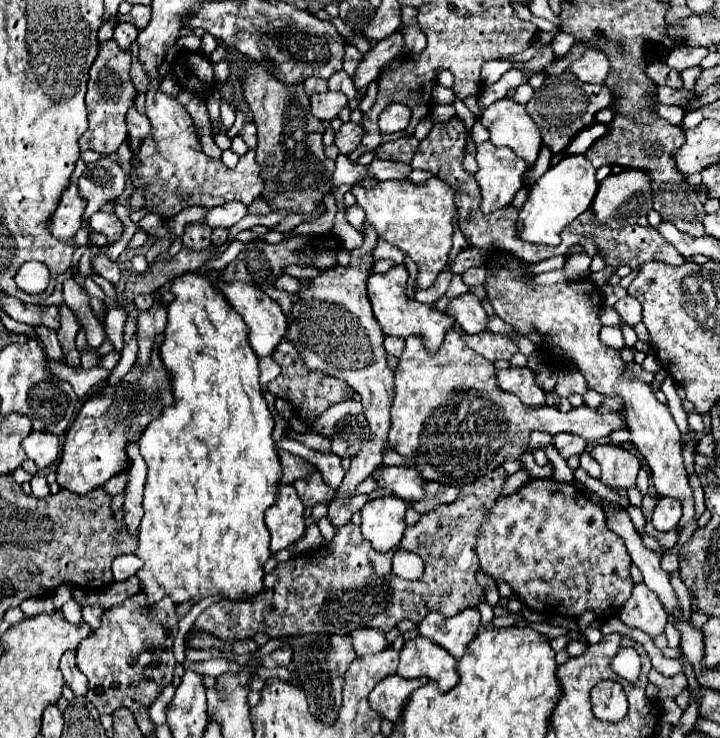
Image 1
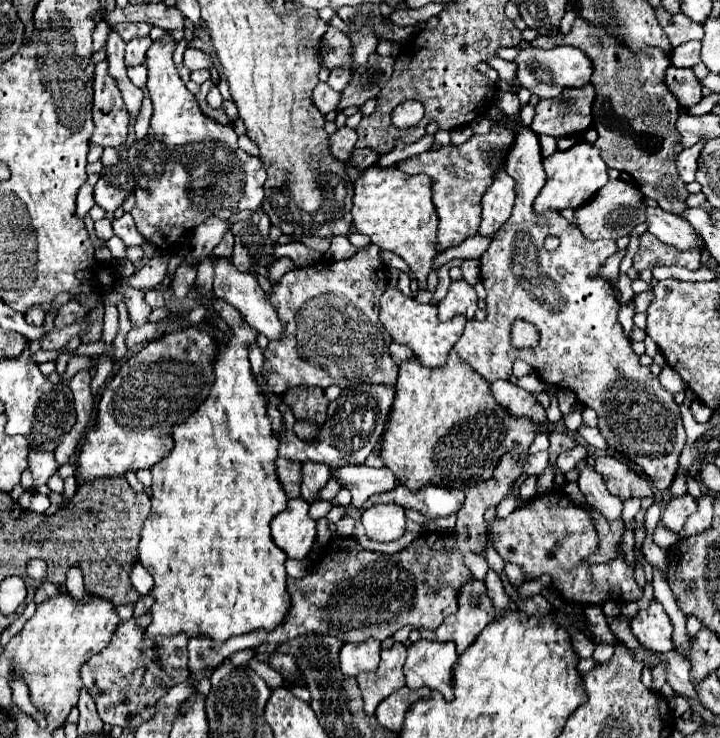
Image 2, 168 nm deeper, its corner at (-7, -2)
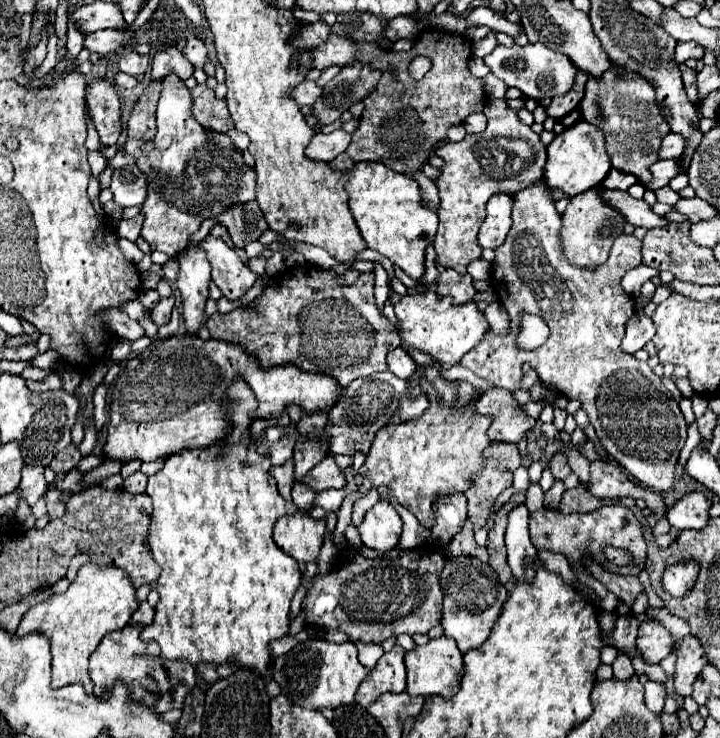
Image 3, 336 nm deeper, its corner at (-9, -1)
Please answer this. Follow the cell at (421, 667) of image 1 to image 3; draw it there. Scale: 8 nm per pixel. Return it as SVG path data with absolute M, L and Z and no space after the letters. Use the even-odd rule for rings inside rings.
M447 636L429 640L425 646L415 646L405 654L405 666L407 666L407 688L405 692L409 696L431 696L439 694L443 698L451 698L461 688L463 678L463 656L457 650L455 640L449 640Z

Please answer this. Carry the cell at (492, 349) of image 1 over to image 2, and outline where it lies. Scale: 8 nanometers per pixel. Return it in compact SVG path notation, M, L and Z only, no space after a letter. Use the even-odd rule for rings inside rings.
M517 127L517 129L515 129L513 143L511 143L511 147L509 147L509 153L505 155L505 169L507 169L507 173L517 181L517 185L515 185L517 199L515 199L515 207L513 207L511 217L509 217L507 223L501 227L501 231L493 237L489 249L487 249L487 251L483 253L483 257L481 257L481 281L483 281L483 285L485 285L485 289L487 289L487 299L485 299L485 301L487 301L487 319L485 319L485 321L467 321L465 331L463 331L463 335L459 337L459 341L455 343L453 349L455 349L455 351L477 371L477 373L481 373L489 383L493 383L493 381L497 381L497 379L509 379L509 375L511 375L511 365L513 365L517 359L523 359L523 361L527 361L527 363L539 373L539 377L541 377L543 381L547 381L547 383L551 383L551 385L557 385L557 387L565 387L565 389L575 391L575 393L577 393L577 399L579 399L583 405L587 405L587 407L591 407L591 409L597 411L597 415L599 415L599 431L601 431L603 437L607 439L609 447L615 447L615 449L617 449L619 453L623 453L627 459L631 459L631 461L635 461L637 465L641 465L643 471L647 473L647 477L653 481L655 487L669 487L669 485L673 483L673 479L675 479L677 469L679 469L679 457L681 457L681 451L683 451L685 439L687 439L687 437L685 437L683 423L681 423L681 415L679 415L679 409L677 409L677 403L675 403L673 395L667 393L667 391L659 385L659 379L649 371L649 367L643 367L643 365L639 363L639 357L637 357L637 355L633 353L633 349L631 349L631 341L623 335L623 327L621 327L621 323L619 323L619 319L617 319L619 303L617 303L617 299L615 299L615 291L613 291L611 283L593 277L593 273L597 273L597 269L605 263L605 259L617 251L615 241L613 241L613 239L591 241L591 239L583 237L583 233L581 233L577 227L569 225L567 219L563 219L559 213L547 213L547 221L539 221L539 217L535 217L533 201L535 201L535 197L539 195L539 191L543 189L543 185L545 185L545 169L543 169L543 157L541 157L541 143L539 143L539 137L537 137L537 133L533 133L529 127ZM547 235L557 235L557 237L561 239L561 245L559 245L555 251L545 251L545 249L543 249L543 239L545 239ZM557 267L563 267L563 269L567 271L567 275L561 277L561 275L557 273ZM517 319L529 321L529 323L533 323L533 325L537 327L537 331L539 331L539 343L537 343L535 347L529 347L529 349L515 349L515 347L511 345L511 325L513 325L513 321L517 321Z

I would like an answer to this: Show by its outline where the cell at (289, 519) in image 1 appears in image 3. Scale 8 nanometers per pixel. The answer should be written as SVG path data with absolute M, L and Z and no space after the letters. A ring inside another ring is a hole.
M309 514L279 518L273 526L275 544L297 562L315 562L325 538L325 520L313 520Z

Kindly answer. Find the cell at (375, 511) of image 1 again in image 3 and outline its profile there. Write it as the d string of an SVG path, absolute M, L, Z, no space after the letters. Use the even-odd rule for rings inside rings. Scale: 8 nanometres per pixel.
M377 502L361 522L359 536L367 548L387 552L399 544L403 522L395 508L387 502Z

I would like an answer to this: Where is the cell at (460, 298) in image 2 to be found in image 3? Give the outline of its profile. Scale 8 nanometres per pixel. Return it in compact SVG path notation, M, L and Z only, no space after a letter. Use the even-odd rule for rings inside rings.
M437 264L439 270L439 278L437 278L437 296L451 296L453 304L465 304L471 302L475 296L475 288L471 284L471 276L461 276L457 272L453 272L451 268L443 268L441 264Z

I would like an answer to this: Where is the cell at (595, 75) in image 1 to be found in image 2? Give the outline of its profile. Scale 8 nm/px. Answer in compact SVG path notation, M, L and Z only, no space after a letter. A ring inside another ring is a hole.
M571 45L563 47L553 47L553 49L525 49L517 55L517 77L523 87L531 89L537 97L555 97L557 91L563 87L583 87L591 83L591 73L593 73L593 63L591 59L581 51Z

